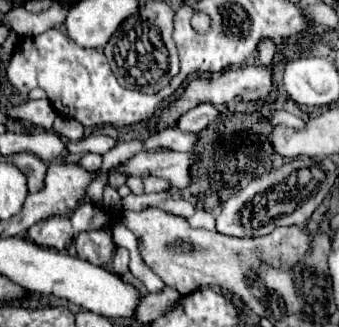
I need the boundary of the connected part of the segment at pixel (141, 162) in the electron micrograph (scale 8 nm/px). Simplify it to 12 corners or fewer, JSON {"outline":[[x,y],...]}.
{"outline":[[140,153],[122,171],[164,177],[176,189],[192,183],[192,153]]}

